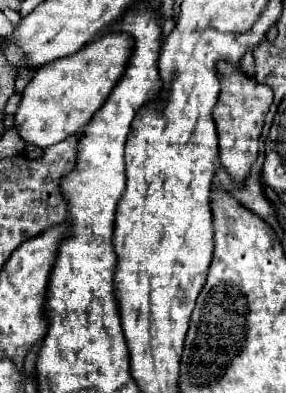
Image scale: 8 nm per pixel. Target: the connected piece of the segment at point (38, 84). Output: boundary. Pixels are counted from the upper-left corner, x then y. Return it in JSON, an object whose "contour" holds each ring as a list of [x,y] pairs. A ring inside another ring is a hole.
{"contour":[[[109,31],[89,43],[89,47],[81,47],[77,55],[57,59],[57,63],[47,63],[41,71],[35,71],[23,89],[23,101],[15,113],[15,125],[25,143],[45,149],[73,133],[81,133],[125,73],[133,47],[135,39],[129,37],[129,33]]]}

